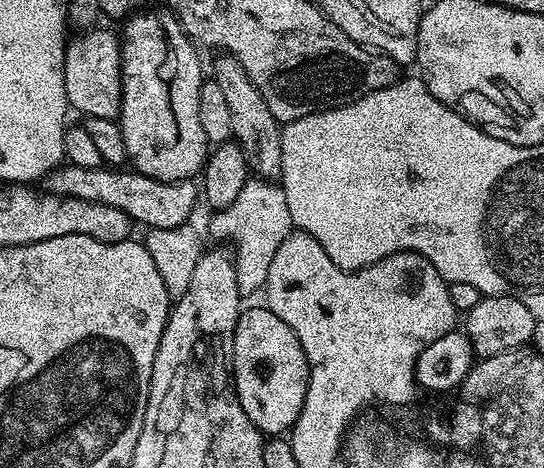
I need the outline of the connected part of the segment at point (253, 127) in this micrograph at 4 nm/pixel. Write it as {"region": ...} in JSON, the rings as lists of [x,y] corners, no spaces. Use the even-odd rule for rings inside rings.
{"region":[[[221,52],[216,55],[217,59],[213,62],[212,81],[219,84],[219,89],[223,91],[223,97],[227,100],[227,108],[231,111],[231,124],[233,125],[233,138],[241,151],[245,154],[245,159],[249,161],[249,169],[258,179],[277,180],[281,177],[281,169],[283,168],[283,148],[281,147],[281,128],[282,123],[275,120],[275,116],[271,116],[271,108],[267,108],[267,100],[263,100],[263,96],[259,96],[259,88],[255,88],[255,84],[251,84],[251,76],[247,76],[247,72],[243,72],[243,64],[239,64],[239,60],[235,60],[235,56]]]}

